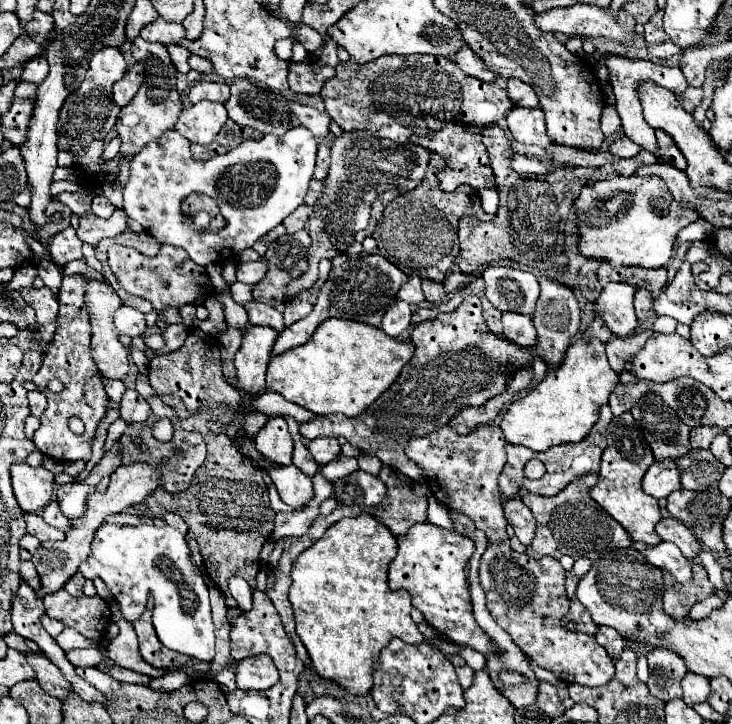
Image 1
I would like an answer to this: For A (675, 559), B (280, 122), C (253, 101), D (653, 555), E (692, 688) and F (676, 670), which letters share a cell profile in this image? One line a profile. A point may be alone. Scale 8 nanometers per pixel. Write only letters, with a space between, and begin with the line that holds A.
A D
B C
E
F

